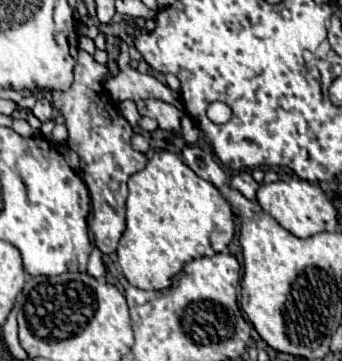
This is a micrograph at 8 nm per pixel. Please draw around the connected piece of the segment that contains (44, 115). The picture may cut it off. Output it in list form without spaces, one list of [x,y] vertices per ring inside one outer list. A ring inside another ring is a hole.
[[[38,98],[38,102],[34,104],[32,108],[32,114],[40,120],[40,122],[46,122],[52,118],[52,104],[46,100],[46,98]]]

